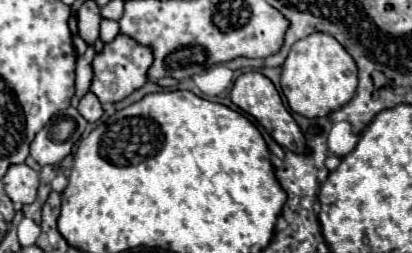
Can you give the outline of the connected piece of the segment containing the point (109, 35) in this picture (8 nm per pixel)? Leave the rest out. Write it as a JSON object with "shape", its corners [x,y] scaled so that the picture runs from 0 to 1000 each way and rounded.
{"shape":[[[245,67],[243,154],[250,170],[269,166],[289,130],[289,95],[279,83]]]}

